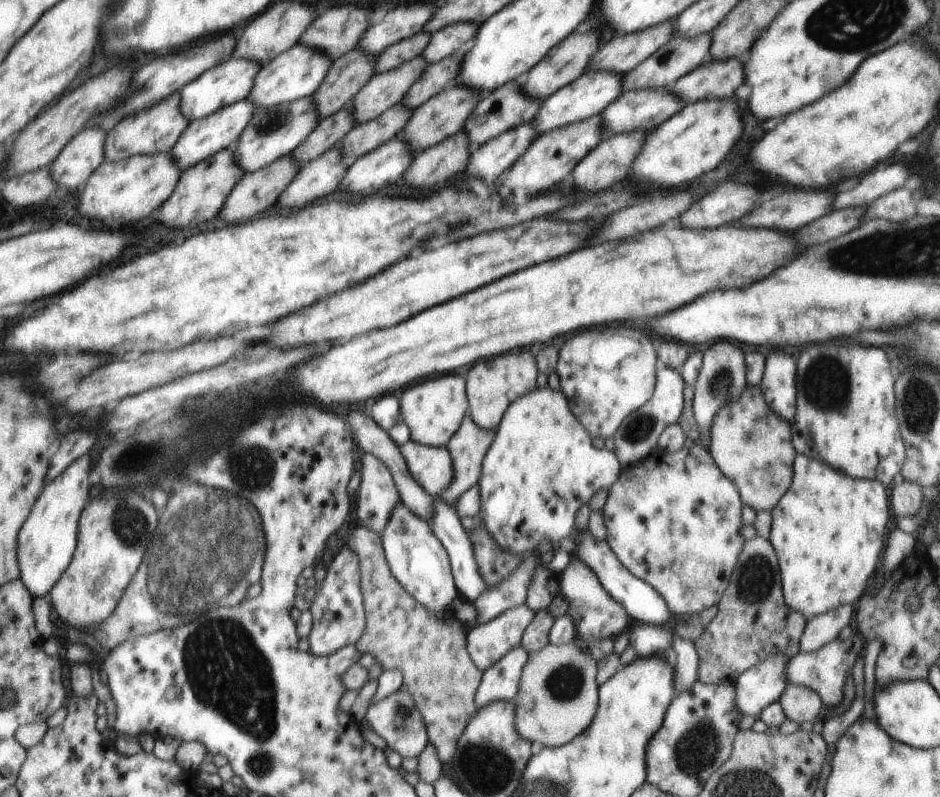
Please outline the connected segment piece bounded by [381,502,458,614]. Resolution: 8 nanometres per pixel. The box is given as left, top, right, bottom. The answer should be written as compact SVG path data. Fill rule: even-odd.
M400 502L390 513L381 534L387 563L398 582L429 611L441 614L449 608L451 602L458 598L457 586L448 553L433 533L430 522Z

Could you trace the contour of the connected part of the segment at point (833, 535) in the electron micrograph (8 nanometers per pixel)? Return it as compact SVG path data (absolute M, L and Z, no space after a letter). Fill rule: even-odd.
M797 453L792 484L770 511L772 522L768 539L776 551L786 604L792 610L801 612L807 621L840 605L855 606L868 586L868 580L876 574L880 552L889 535L888 520L893 516L886 489L880 481L854 480L822 460L810 456L806 458L802 453Z

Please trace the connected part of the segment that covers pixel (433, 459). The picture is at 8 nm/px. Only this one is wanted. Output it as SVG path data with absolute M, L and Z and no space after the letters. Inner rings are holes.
M410 440L400 450L410 474L431 497L438 497L449 489L453 462L446 446L428 446Z

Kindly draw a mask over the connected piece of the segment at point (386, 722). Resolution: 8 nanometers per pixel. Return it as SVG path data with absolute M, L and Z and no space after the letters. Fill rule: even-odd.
M395 691L389 696L370 704L365 715L371 730L386 740L388 747L403 759L418 758L429 743L427 728L412 695L406 691Z

